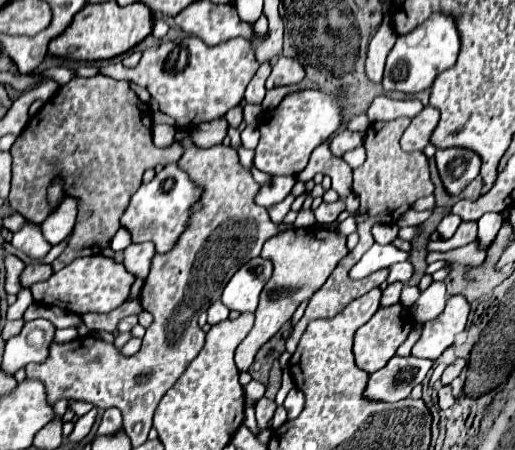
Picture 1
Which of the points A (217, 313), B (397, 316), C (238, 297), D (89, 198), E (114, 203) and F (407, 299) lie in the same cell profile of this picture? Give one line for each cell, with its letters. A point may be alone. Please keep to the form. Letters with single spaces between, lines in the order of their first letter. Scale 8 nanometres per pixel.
A
B
C
D E
F

